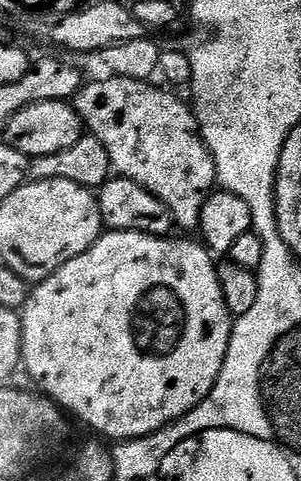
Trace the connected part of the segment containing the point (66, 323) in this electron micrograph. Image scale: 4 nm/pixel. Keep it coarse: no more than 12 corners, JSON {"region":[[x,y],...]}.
{"region":[[105,232],[29,292],[23,372],[116,443],[210,395],[199,240]]}

